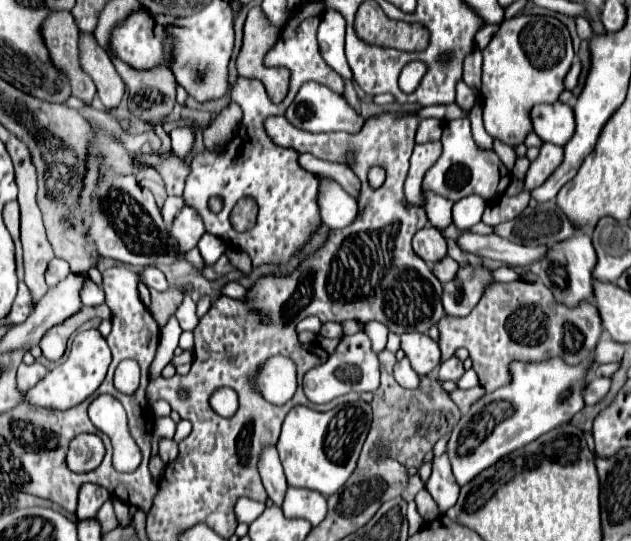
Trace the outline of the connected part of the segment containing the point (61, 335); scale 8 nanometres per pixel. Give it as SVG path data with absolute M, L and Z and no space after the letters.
M104 304L100 307L87 307L83 306L77 314L73 314L71 318L67 318L63 324L57 324L55 328L51 328L45 338L41 340L41 350L43 350L43 356L49 358L49 360L59 360L65 352L65 346L67 346L67 340L69 336L87 320L91 318L99 317L102 320L111 318L111 311L109 307Z

